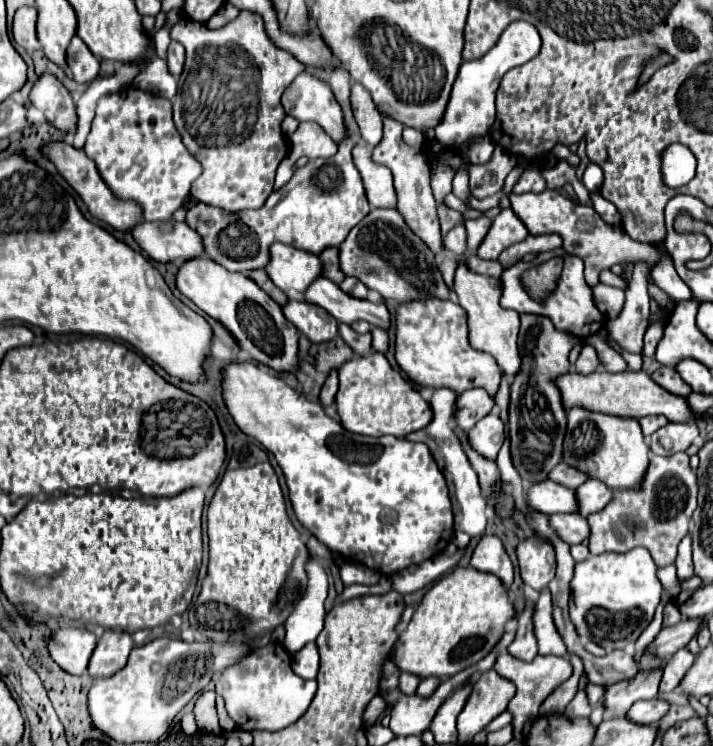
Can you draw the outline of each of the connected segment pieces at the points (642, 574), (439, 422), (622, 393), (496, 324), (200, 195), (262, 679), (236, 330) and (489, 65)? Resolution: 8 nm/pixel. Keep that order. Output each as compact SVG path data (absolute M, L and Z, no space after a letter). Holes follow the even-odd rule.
M634 548L624 554L606 552L590 556L584 562L576 562L570 584L570 620L574 622L582 642L592 640L610 652L624 648L628 640L636 640L652 622L654 610L662 598L662 584L656 576L656 570L658 568L646 548ZM590 610L606 612L598 612L598 624L588 624Z
M438 388L434 390L432 398L430 398L430 406L432 406L432 422L418 430L418 432L412 432L408 434L406 438L410 442L424 442L428 444L432 456L444 464L444 472L446 476L450 478L452 482L452 490L454 490L454 496L456 496L456 502L454 508L456 508L456 514L454 514L454 528L460 530L460 532L466 532L470 538L476 538L476 536L482 536L484 534L484 528L486 528L486 500L482 498L480 494L480 484L478 484L478 476L474 474L474 468L470 466L468 458L466 458L466 452L462 450L462 444L460 444L460 438L456 436L454 428L452 428L452 412L454 412L454 400L456 400L456 394L448 388Z
M570 370L568 374L554 378L554 384L558 386L562 394L562 404L566 406L566 412L572 410L574 406L582 406L586 410L622 416L622 418L628 418L628 416L642 418L648 414L662 414L670 422L686 422L688 418L694 418L694 414L690 414L690 408L686 406L686 400L682 396L674 396L666 392L664 388L660 388L644 370L640 372L626 370L626 372L616 372L616 374L596 370L586 376Z
M462 258L460 264L458 264L458 270L456 270L456 276L454 276L454 292L458 294L460 306L468 314L468 338L470 338L470 344L474 346L474 350L482 350L482 352L490 354L498 362L502 372L512 380L514 374L518 374L518 366L522 366L522 356L518 354L518 346L516 346L520 320L518 320L518 312L504 310L498 304L500 294L502 294L500 280L470 272L464 266L464 258Z
M242 10L236 16L236 20L232 20L230 24L218 30L208 30L206 24L190 22L188 18L182 18L170 30L170 38L182 42L182 46L186 48L184 72L178 78L178 92L172 98L174 122L182 136L182 142L204 168L200 178L194 180L190 194L200 202L206 202L210 206L216 206L228 212L260 208L274 188L276 168L288 150L288 142L284 140L284 134L280 130L280 122L284 118L284 110L280 102L282 90L286 90L286 86L290 84L290 78L294 78L294 74L300 74L304 66L288 50L282 50L274 46L274 42L270 42L270 38L266 38L262 16L248 10ZM232 44L240 46L252 58L260 74L258 88L256 88L256 100L258 100L256 122L252 130L248 126L244 126L246 128L244 130L242 126L222 128L218 124L218 118L206 118L210 120L210 124L200 128L202 126L200 122L204 120L204 104L198 100L198 82L200 82L200 66L202 66L200 54L206 46L222 48Z
M268 644L242 656L234 666L226 668L216 680L216 694L222 694L228 716L242 730L282 730L296 722L316 692L316 680L302 680L290 668L288 654L282 644ZM282 650L282 652L280 652Z
M202 256L190 258L178 268L176 288L210 318L224 324L236 338L242 352L250 358L274 370L294 370L298 366L298 330L286 320L280 304L276 304L250 276L230 272Z
M512 22L500 36L500 40L496 42L496 46L482 58L478 60L470 60L470 62L464 62L458 70L457 78L452 86L452 94L450 94L450 100L446 104L446 112L444 112L444 118L440 120L440 124L434 128L434 134L436 138L428 138L426 140L426 154L428 154L428 166L430 166L430 174L434 174L434 162L450 162L450 168L454 172L458 172L460 166L464 166L466 162L454 152L458 150L468 138L476 138L476 136L486 136L492 128L492 124L496 119L496 92L498 90L498 84L502 80L502 76L516 68L516 66L522 66L526 64L528 60L532 60L536 54L540 52L540 36L538 36L538 30L528 24L528 22Z

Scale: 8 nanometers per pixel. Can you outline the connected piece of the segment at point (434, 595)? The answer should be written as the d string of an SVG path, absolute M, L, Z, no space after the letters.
M456 568L454 572L446 574L436 582L422 598L420 606L416 608L410 624L400 634L398 642L392 650L394 664L408 674L414 674L418 678L450 678L470 666L476 666L500 640L504 632L504 624L514 618L514 606L508 602L506 588L502 582L498 582L496 576L488 572L478 572L476 568Z

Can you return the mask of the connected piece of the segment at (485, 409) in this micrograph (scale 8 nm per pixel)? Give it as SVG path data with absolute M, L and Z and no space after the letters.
M474 388L460 394L456 402L456 412L454 412L458 428L468 432L480 418L484 418L490 412L492 406L494 406L494 400L488 396L486 390Z

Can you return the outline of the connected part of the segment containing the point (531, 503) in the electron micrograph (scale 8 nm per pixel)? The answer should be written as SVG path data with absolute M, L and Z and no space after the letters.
M552 480L536 482L526 490L526 506L530 510L540 510L540 514L574 512L576 498L574 490L568 490Z

